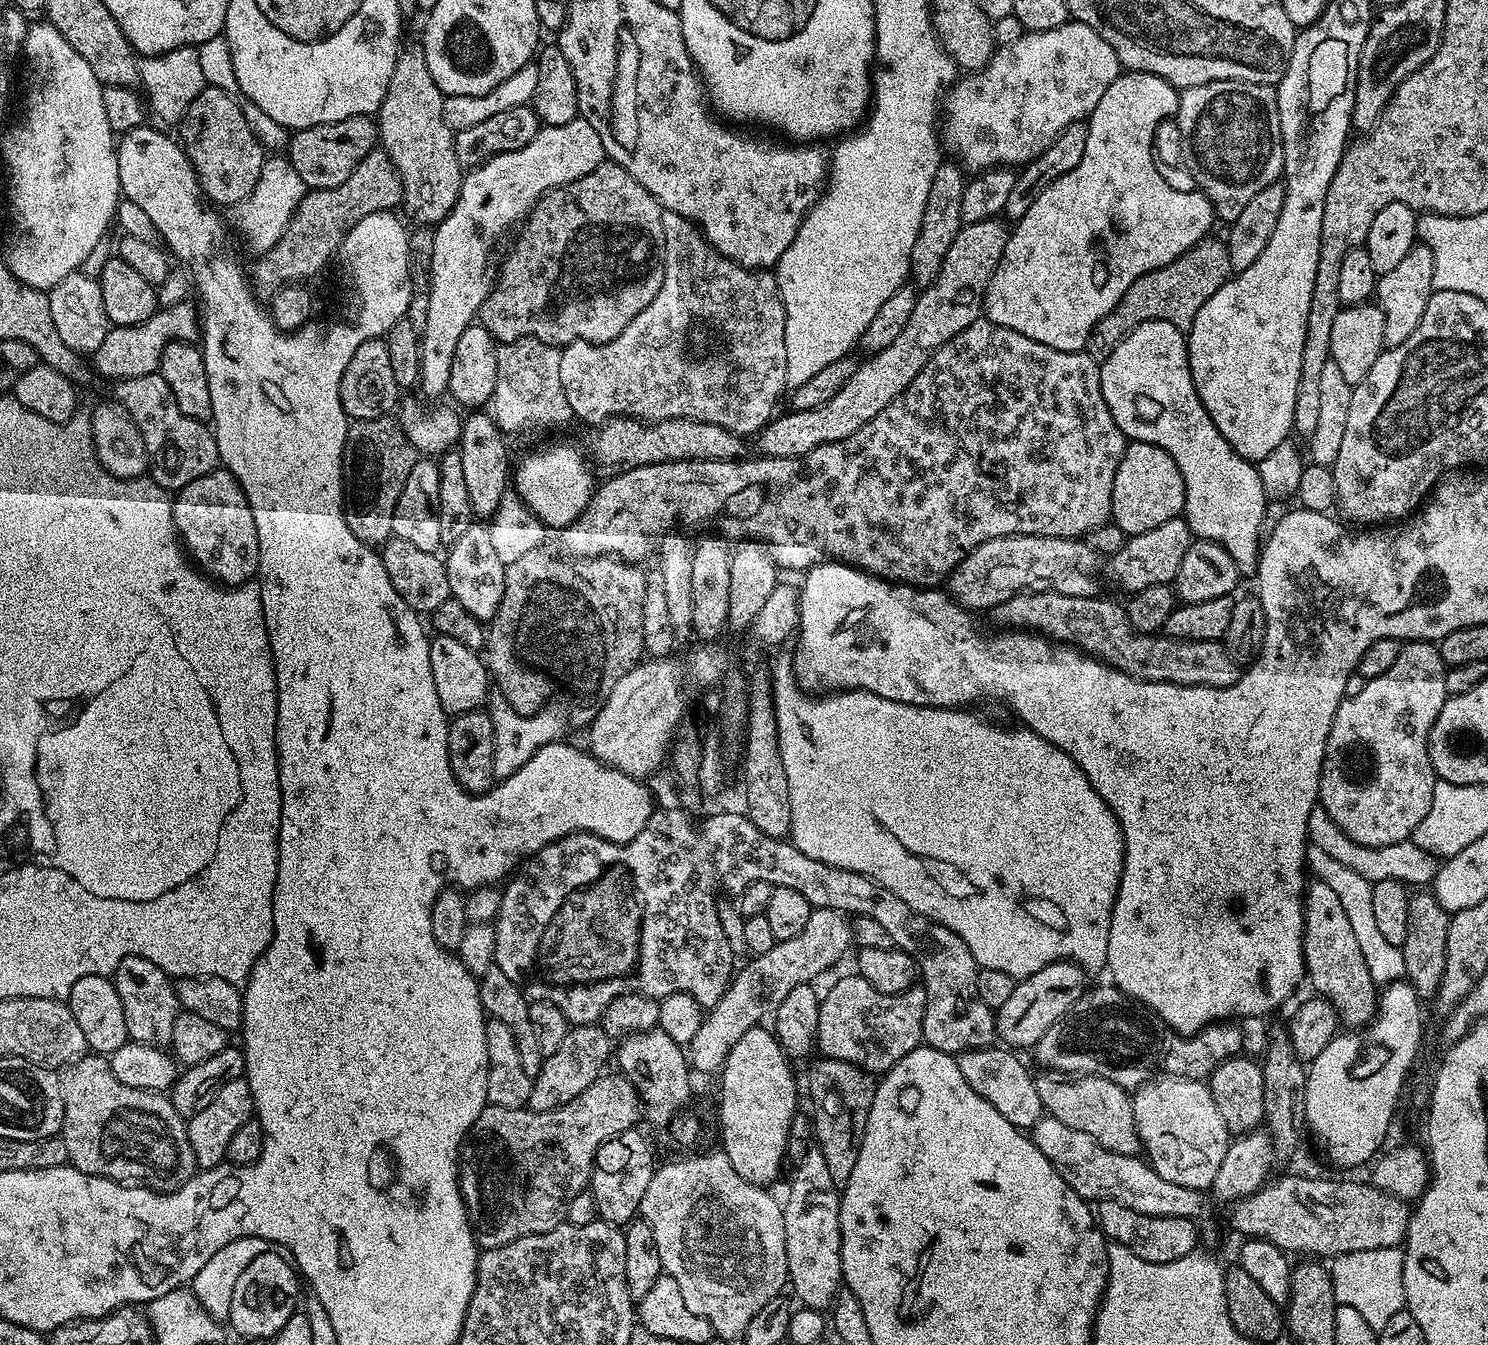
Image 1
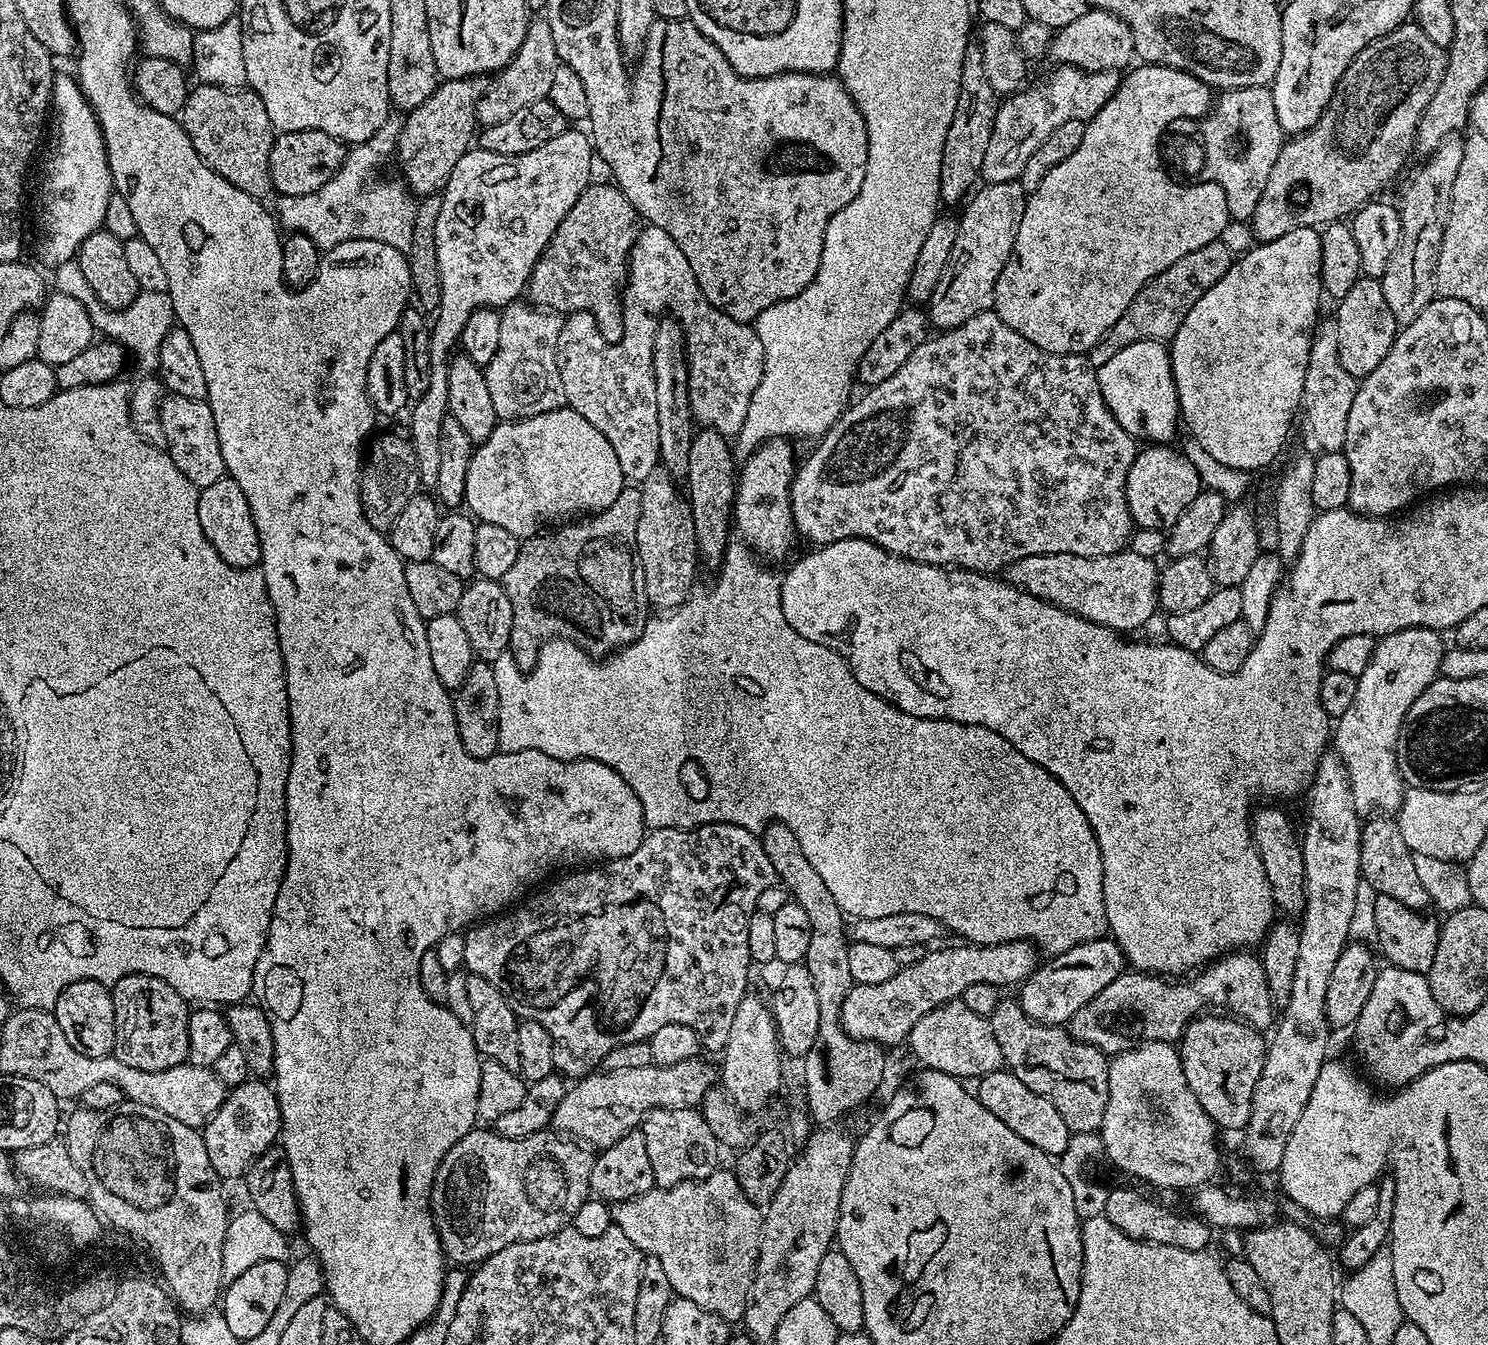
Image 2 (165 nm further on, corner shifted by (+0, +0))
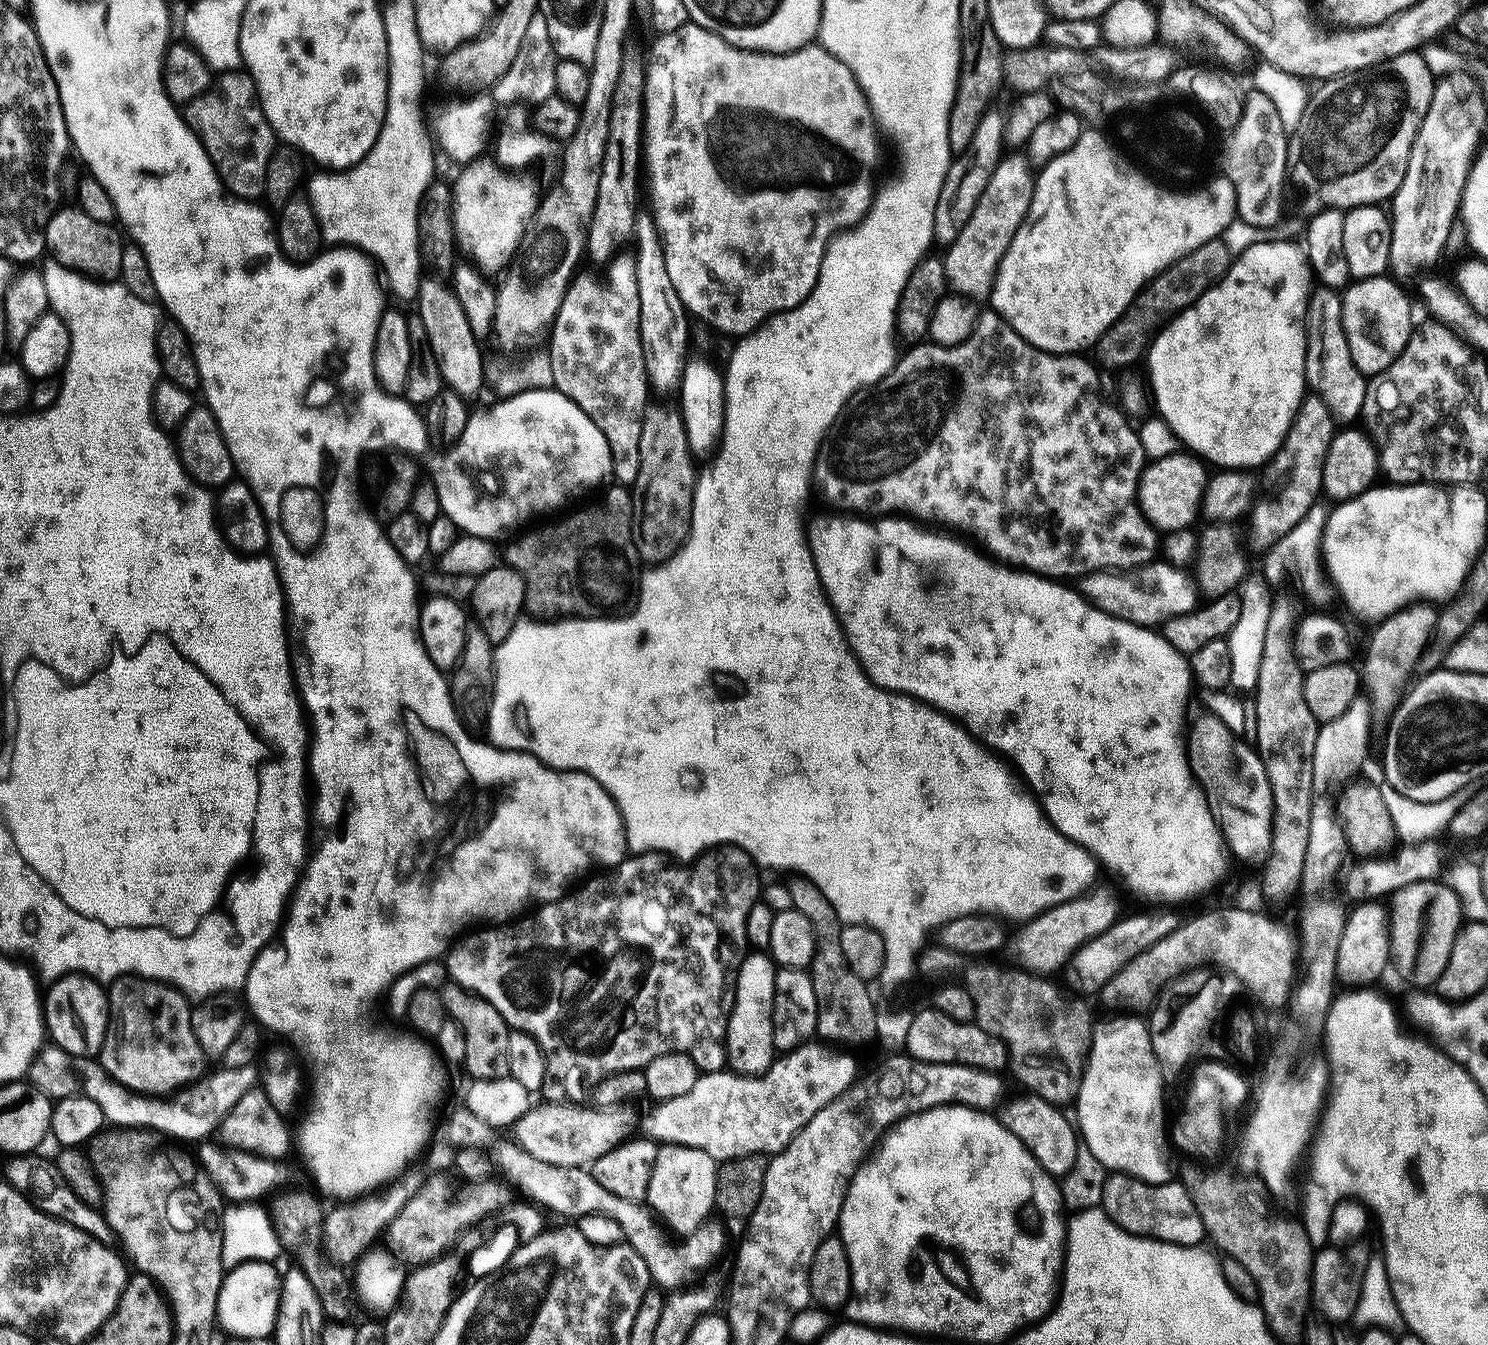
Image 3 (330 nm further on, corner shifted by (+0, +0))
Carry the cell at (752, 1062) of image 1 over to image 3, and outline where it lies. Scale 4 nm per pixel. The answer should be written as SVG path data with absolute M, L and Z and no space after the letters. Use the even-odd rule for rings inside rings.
M752 950L744 957L736 979L736 997L724 1035L727 1067L742 1076L760 1076L777 1059L774 1046L774 978L777 963L764 950Z

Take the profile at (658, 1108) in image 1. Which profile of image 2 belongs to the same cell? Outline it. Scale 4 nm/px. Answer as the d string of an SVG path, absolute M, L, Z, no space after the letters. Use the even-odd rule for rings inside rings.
M695 1107L655 1108L644 1115L638 1131L646 1138L646 1155L659 1187L672 1188L675 1184L697 1179L705 1171L704 1163L714 1145L714 1137Z

